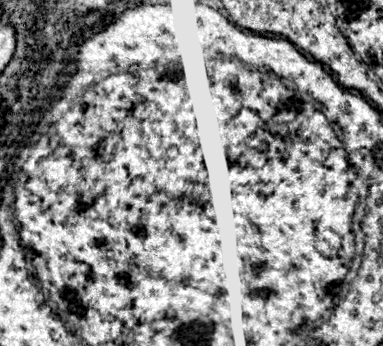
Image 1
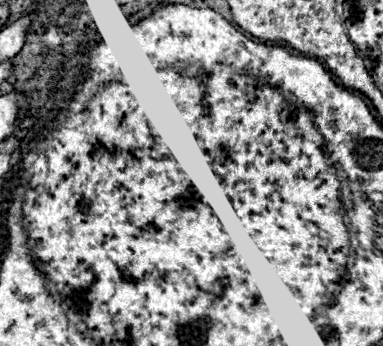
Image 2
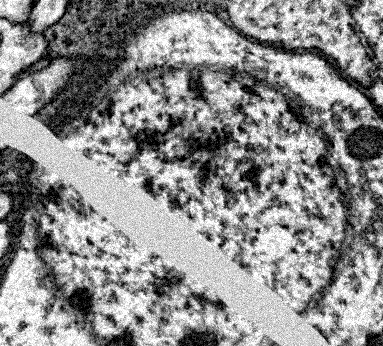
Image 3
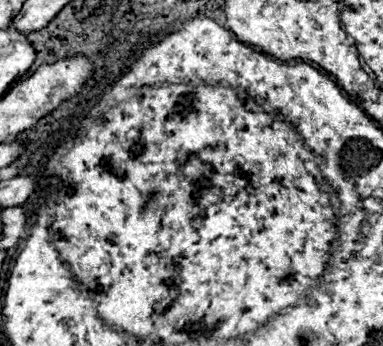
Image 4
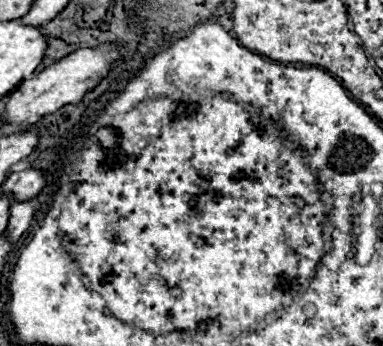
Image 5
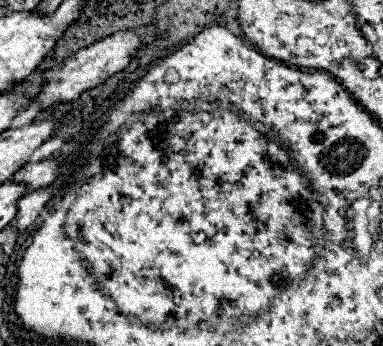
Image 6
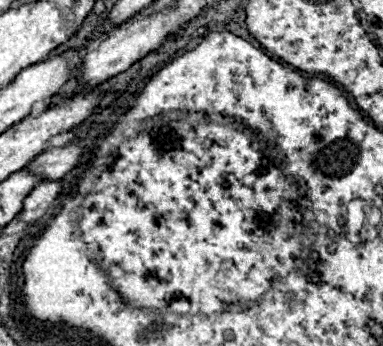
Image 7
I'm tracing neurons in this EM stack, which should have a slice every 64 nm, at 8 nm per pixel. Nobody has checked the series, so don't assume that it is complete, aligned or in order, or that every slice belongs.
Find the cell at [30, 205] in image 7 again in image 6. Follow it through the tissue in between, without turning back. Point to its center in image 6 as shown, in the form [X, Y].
[30, 206]

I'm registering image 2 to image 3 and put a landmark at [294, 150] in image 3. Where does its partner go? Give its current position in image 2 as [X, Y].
[293, 163]

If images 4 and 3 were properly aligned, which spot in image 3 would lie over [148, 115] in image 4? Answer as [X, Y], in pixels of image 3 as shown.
[154, 109]

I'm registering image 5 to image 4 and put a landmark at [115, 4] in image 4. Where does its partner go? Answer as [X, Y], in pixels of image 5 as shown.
[117, 4]

